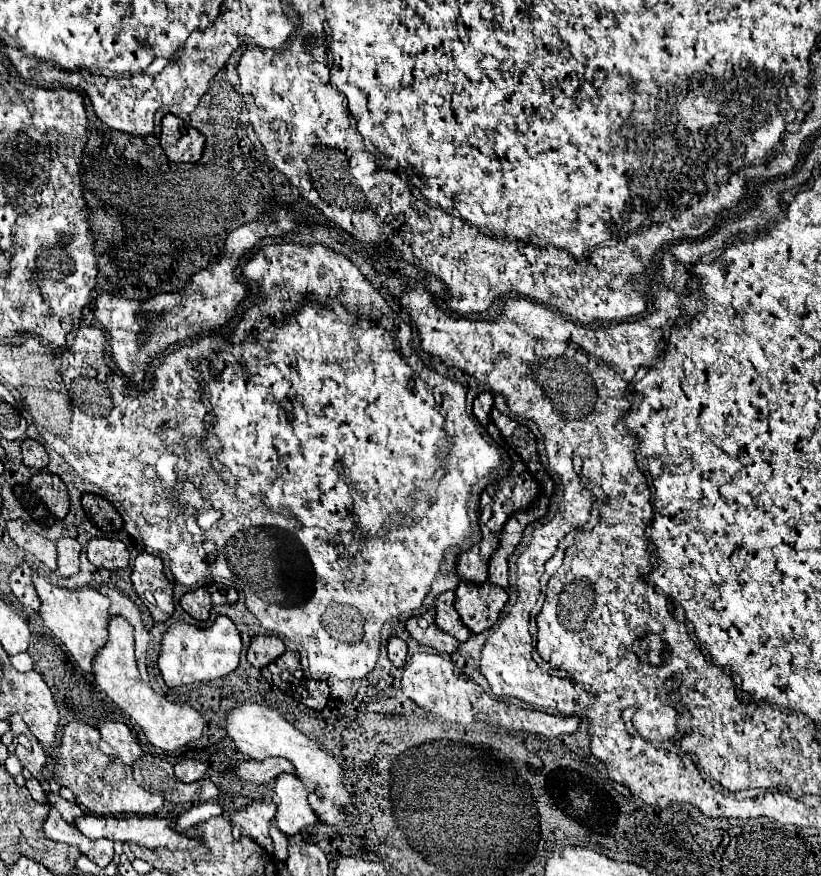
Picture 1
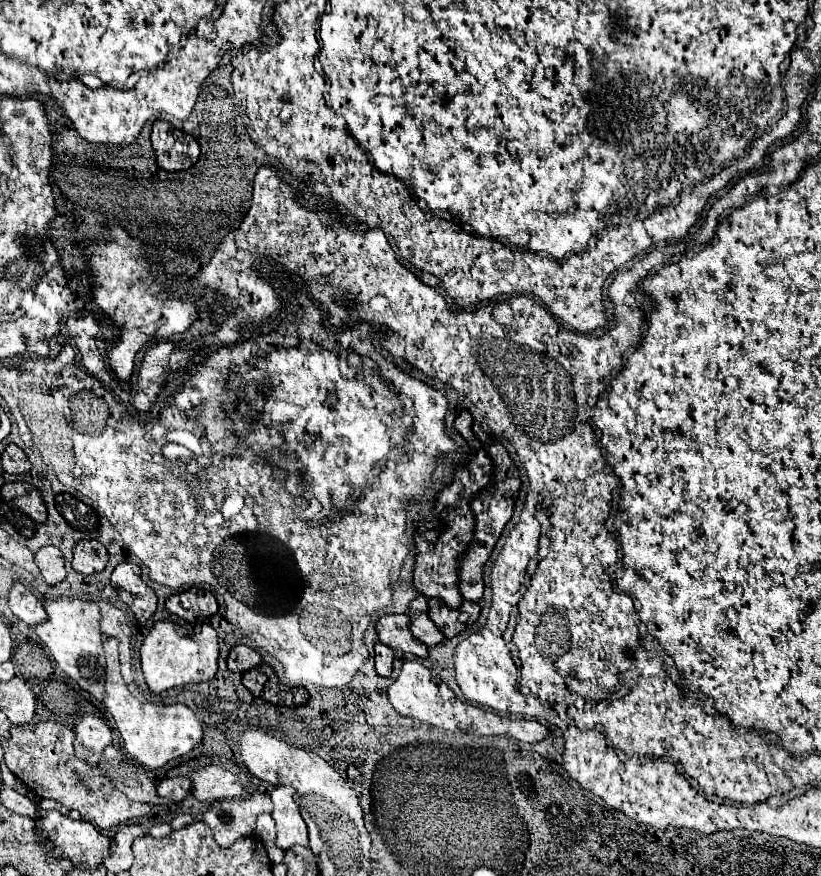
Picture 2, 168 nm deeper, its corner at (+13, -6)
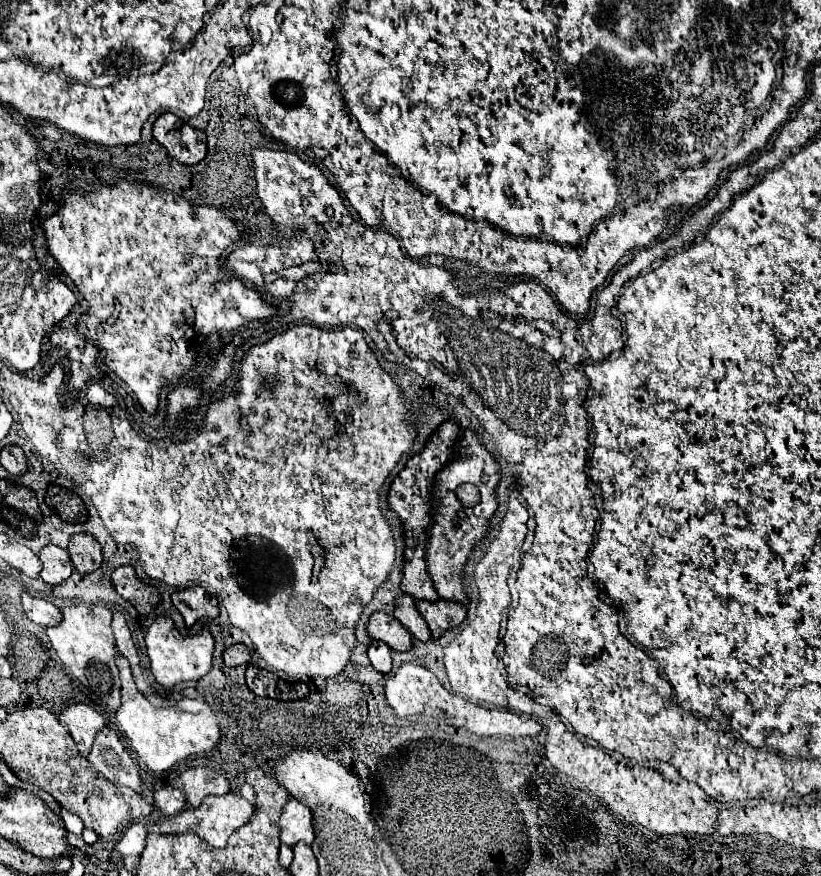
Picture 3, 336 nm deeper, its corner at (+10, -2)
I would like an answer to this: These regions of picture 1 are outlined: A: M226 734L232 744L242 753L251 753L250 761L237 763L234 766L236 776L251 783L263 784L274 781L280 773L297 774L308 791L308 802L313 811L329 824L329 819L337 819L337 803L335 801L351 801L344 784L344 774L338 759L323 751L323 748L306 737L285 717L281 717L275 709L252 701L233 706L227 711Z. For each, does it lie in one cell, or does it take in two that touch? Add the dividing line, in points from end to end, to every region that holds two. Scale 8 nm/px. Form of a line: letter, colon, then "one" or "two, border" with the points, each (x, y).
A: two, border (252, 760), (263, 760), (267, 756), (282, 756), (292, 764), (296, 773)

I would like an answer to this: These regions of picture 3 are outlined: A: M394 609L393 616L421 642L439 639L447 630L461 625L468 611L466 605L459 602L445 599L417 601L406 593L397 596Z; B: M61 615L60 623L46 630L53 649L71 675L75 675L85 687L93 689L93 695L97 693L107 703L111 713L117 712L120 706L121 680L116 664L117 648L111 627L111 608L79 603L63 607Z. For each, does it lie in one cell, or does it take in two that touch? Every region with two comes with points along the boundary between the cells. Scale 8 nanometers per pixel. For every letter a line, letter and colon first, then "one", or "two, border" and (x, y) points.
A: two, border (417, 601), (415, 603), (416, 609), (428, 626), (432, 637)
B: one

